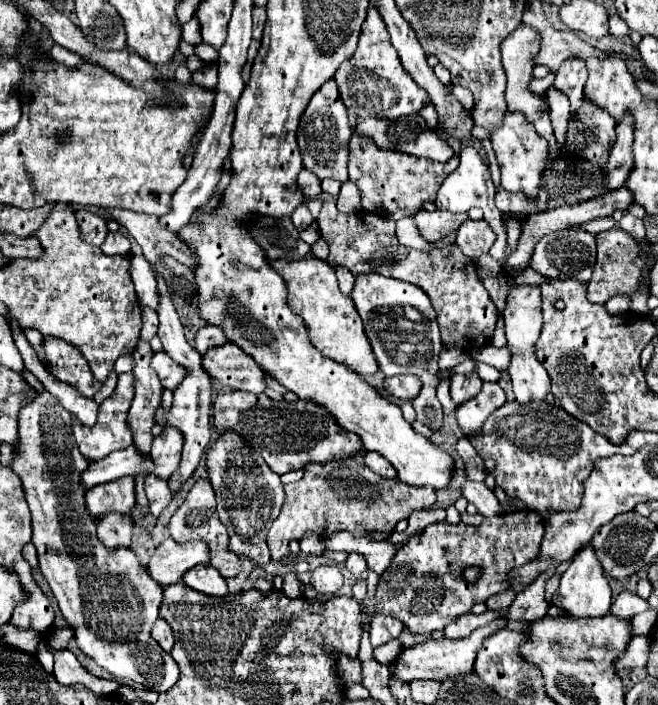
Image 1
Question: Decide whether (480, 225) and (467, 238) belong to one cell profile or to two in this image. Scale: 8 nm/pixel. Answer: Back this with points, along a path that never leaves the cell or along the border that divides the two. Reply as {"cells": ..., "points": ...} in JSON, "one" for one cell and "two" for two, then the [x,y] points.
{"cells":"one","points":[[472,230]]}

